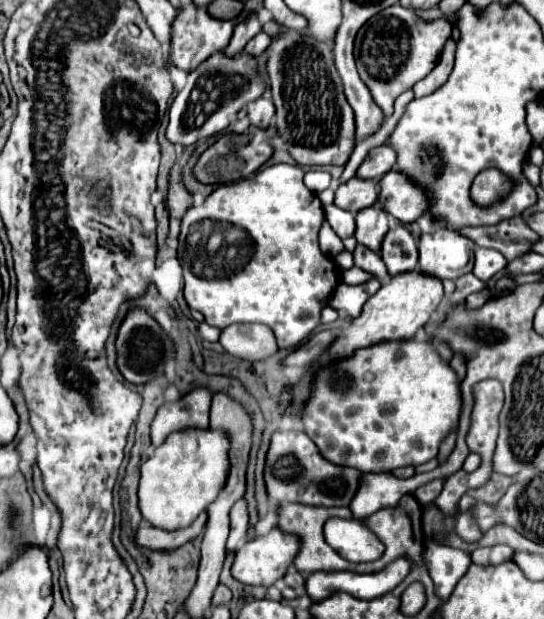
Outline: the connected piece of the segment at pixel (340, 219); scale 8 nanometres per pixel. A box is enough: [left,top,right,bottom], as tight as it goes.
[324,204,356,240]

